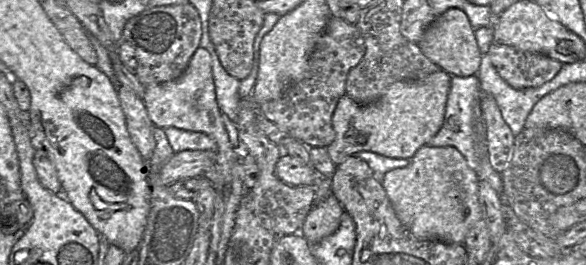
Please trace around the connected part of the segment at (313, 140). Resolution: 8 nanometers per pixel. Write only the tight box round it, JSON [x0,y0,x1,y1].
[258,16,365,147]

